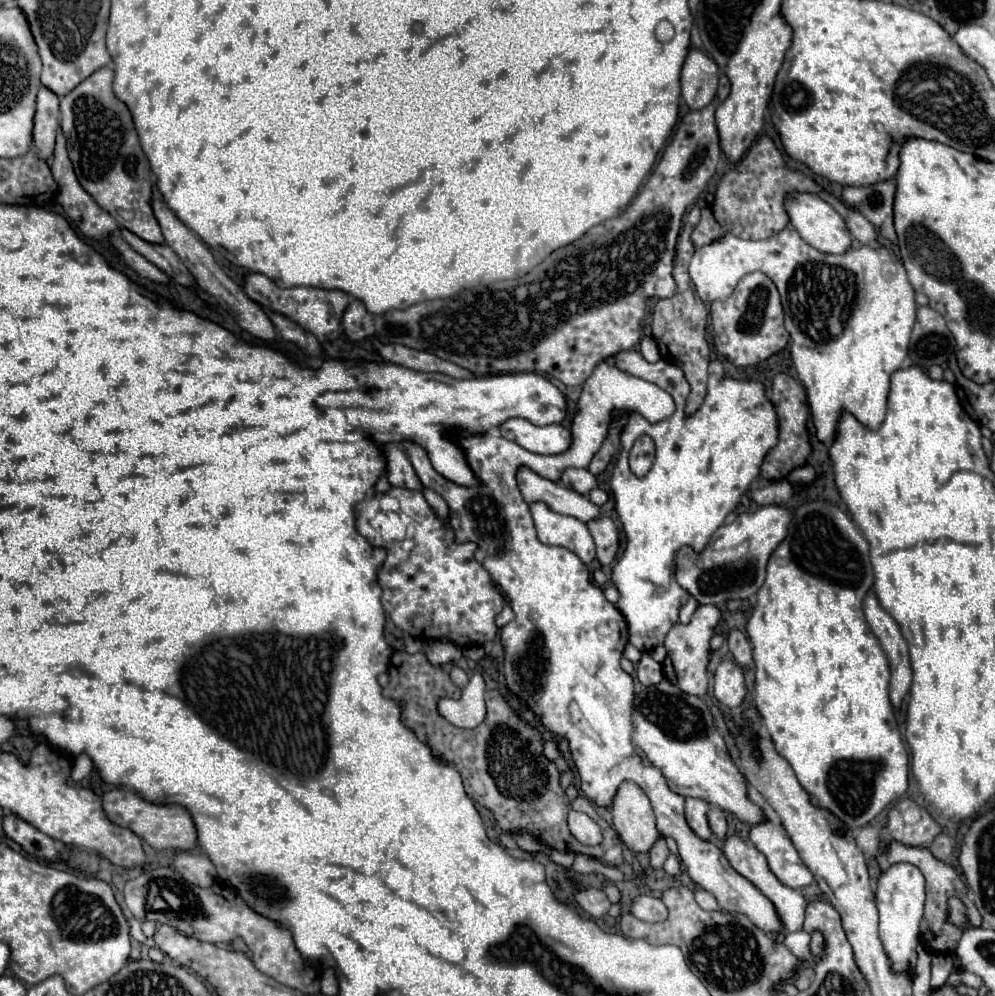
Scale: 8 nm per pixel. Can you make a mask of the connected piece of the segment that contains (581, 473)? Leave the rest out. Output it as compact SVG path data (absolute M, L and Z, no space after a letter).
M568 468L562 474L562 484L566 484L566 488L574 488L578 494L588 494L596 486L596 478L588 470Z

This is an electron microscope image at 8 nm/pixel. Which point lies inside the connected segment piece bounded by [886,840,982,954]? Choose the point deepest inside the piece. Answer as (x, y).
(942, 882)

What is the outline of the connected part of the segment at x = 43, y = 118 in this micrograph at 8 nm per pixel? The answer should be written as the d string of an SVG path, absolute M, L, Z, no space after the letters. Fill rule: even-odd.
M42 86L38 90L38 106L34 116L34 146L40 158L50 160L54 154L56 130L60 124L60 100L50 92L50 88Z

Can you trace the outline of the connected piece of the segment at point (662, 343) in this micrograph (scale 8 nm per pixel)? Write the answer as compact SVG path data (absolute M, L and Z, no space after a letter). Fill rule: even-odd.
M692 208L686 218L684 218L684 226L682 232L678 236L678 244L676 244L676 258L674 258L674 280L678 286L678 292L672 298L662 298L656 302L654 306L654 322L652 322L652 336L654 340L658 340L658 348L660 354L666 362L676 364L678 368L682 368L688 384L690 384L690 396L684 408L686 416L692 416L704 402L706 396L706 380L708 380L708 356L710 356L710 348L706 342L706 322L708 322L708 310L706 304L696 296L694 286L690 284L690 276L688 276L688 264L690 258L694 254L694 248L690 244L690 218L698 218L698 208Z

